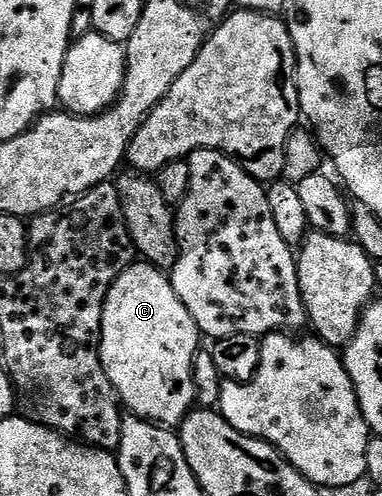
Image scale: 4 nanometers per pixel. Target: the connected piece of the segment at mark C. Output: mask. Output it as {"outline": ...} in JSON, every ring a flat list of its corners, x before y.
{"outline":[[134,262,115,278,103,306,101,361,107,378,111,378,111,386,115,386,117,397,132,415,142,416,152,424,177,426,194,411,193,400,198,399,195,365,199,360,197,347,201,343,203,337,195,326,195,318,191,318,187,306,179,302,172,279,162,269,154,264]]}

